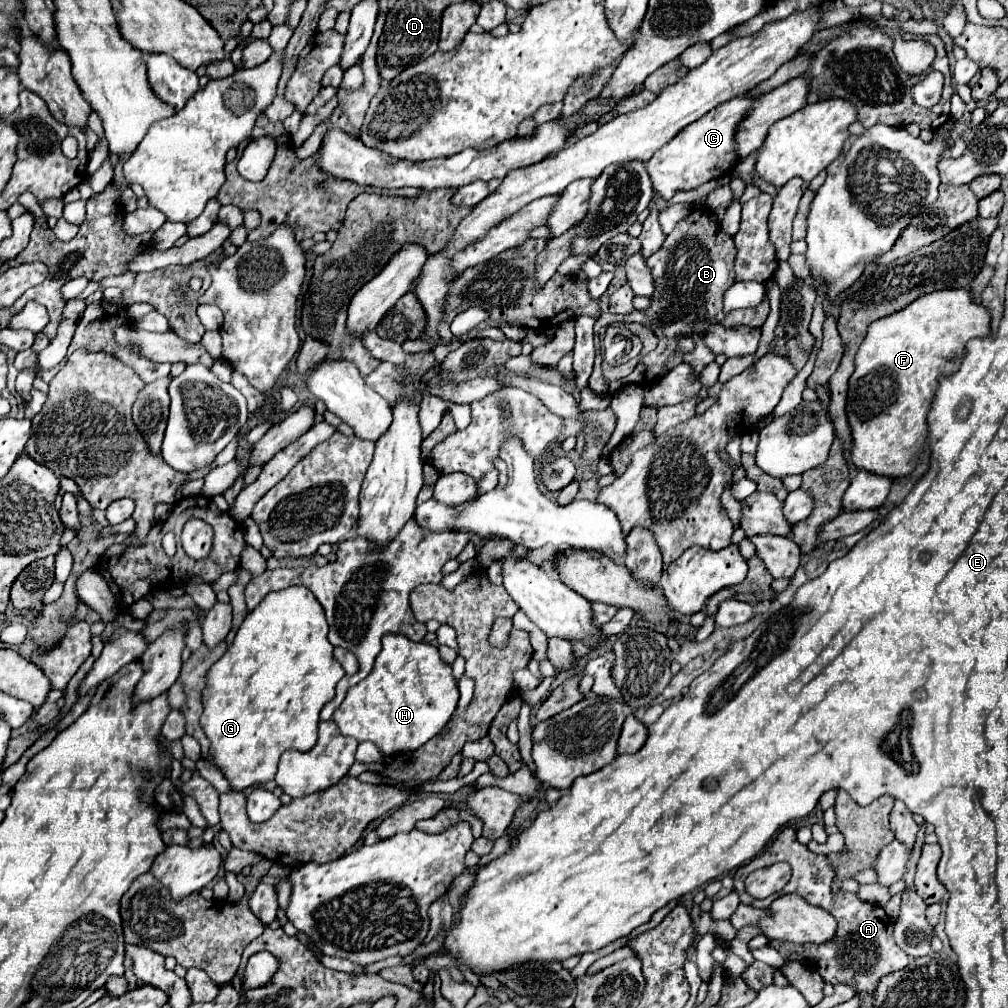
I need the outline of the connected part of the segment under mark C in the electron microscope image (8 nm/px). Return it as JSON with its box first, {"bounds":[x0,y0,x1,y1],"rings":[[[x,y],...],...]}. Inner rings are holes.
{"bounds":[646,94,754,200],"rings":[[[744,94],[742,98],[734,98],[734,102],[726,102],[726,106],[718,106],[718,110],[710,110],[706,118],[700,118],[698,122],[686,126],[686,130],[682,130],[678,138],[656,150],[646,162],[654,192],[668,200],[680,190],[692,190],[708,180],[730,174],[738,160],[738,156],[734,154],[734,130],[742,120],[742,114],[746,114],[746,110],[750,108],[750,102],[754,102],[754,98],[746,98]]]}

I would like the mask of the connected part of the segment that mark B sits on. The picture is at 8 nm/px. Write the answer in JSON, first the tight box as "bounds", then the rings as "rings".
{"bounds":[617,206,770,376],"rings":[[[694,206],[690,210],[688,216],[684,216],[676,228],[666,236],[662,248],[652,254],[646,264],[652,272],[652,278],[654,282],[660,282],[660,290],[654,292],[654,296],[650,298],[650,306],[644,310],[644,312],[638,312],[634,310],[630,315],[617,315],[617,322],[620,324],[624,323],[633,323],[640,322],[644,326],[654,326],[658,324],[664,334],[658,334],[658,336],[664,336],[664,338],[676,338],[676,336],[690,336],[694,340],[694,350],[692,352],[686,352],[682,362],[690,364],[692,368],[692,376],[696,376],[706,364],[714,362],[714,352],[702,342],[702,334],[704,334],[704,326],[700,324],[724,324],[728,328],[736,328],[736,326],[762,326],[768,318],[768,312],[770,312],[770,304],[768,304],[768,298],[766,302],[762,302],[762,306],[756,306],[756,308],[746,308],[746,310],[736,310],[734,314],[730,316],[724,316],[722,312],[722,296],[724,292],[736,282],[736,274],[734,274],[734,254],[736,254],[736,248],[734,248],[734,240],[732,236],[728,236],[720,224],[712,222],[712,212],[710,208],[704,208],[704,206]]]}

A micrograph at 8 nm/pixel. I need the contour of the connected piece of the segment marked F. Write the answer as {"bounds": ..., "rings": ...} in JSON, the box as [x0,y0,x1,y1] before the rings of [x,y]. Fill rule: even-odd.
{"bounds":[846,290,990,478],"rings":[[[942,290],[926,294],[914,300],[900,312],[886,316],[878,322],[872,322],[864,342],[858,348],[854,360],[854,374],[848,384],[848,404],[846,416],[852,430],[852,448],[850,462],[858,470],[880,474],[886,478],[902,478],[912,472],[916,458],[926,448],[926,410],[930,408],[930,398],[938,386],[942,374],[958,368],[962,362],[964,346],[972,338],[986,338],[990,334],[990,316],[980,304],[972,302],[968,290]]]}

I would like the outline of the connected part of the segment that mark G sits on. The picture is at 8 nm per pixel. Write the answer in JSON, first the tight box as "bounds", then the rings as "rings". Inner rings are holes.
{"bounds":[200,586,344,792],"rings":[[[290,586],[286,590],[280,590],[278,594],[268,594],[264,600],[262,600],[262,606],[258,606],[256,610],[252,610],[242,626],[238,628],[236,632],[236,638],[234,642],[228,646],[228,650],[224,652],[224,656],[210,668],[210,672],[206,674],[206,686],[202,690],[202,716],[200,716],[200,726],[206,734],[206,738],[210,740],[210,750],[208,750],[208,756],[212,758],[214,766],[224,774],[224,778],[228,780],[230,784],[230,790],[232,792],[242,792],[244,788],[252,786],[252,784],[258,784],[258,782],[268,782],[268,780],[274,780],[274,774],[276,774],[276,768],[278,768],[278,758],[282,756],[284,750],[300,750],[300,752],[308,752],[310,748],[316,746],[318,742],[318,714],[322,710],[322,706],[334,698],[334,688],[336,684],[340,682],[340,678],[344,676],[344,670],[342,666],[338,666],[338,662],[332,660],[332,650],[334,646],[330,646],[328,638],[328,624],[326,624],[326,618],[322,614],[322,606],[318,606],[314,594],[310,594],[310,590],[306,590],[306,586]]]}

